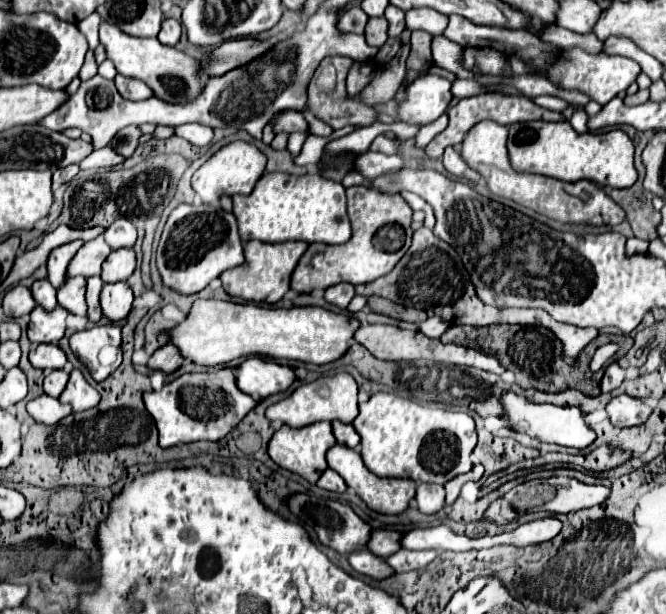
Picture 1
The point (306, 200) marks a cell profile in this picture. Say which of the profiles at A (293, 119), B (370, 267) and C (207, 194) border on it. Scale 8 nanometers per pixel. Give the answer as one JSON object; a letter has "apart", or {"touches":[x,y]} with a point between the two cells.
{"A":"apart","B":{"touches":[350,226]},"C":{"touches":[251,191]}}

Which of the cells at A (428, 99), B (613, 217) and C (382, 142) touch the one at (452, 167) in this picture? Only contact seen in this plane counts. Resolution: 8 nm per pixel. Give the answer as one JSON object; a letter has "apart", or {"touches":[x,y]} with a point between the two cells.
{"A":"apart","B":{"touches":[467,163]},"C":"apart"}

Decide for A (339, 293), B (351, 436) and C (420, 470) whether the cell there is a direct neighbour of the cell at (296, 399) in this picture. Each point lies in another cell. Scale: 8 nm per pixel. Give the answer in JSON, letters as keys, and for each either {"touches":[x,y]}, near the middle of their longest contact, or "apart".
{"A":"apart","B":{"touches":[342,421]},"C":{"touches":[357,414]}}

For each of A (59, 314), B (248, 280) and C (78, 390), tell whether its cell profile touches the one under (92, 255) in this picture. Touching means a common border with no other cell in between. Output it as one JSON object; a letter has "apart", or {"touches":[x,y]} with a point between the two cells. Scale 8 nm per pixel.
{"A":"apart","B":"apart","C":"apart"}

